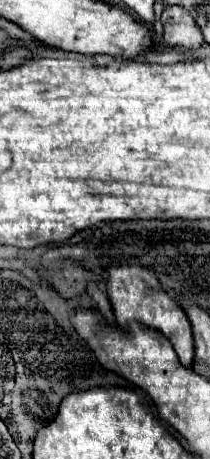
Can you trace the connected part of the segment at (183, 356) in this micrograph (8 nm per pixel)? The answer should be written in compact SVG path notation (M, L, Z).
M128 263L108 267L106 289L108 289L108 297L110 297L110 303L112 303L112 309L114 309L114 315L116 315L116 321L120 327L122 325L126 327L130 321L140 321L146 327L162 331L170 339L174 351L178 353L180 363L184 367L192 365L194 339L192 339L190 321L188 321L186 313L182 311L182 307L174 299L170 299L168 293L160 287L158 277L150 269L146 269L142 265L128 265Z

